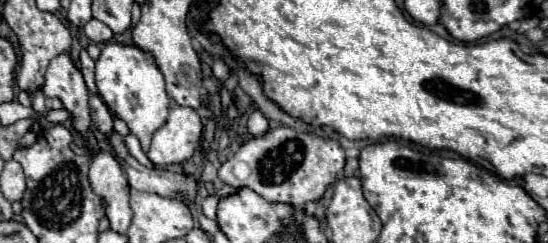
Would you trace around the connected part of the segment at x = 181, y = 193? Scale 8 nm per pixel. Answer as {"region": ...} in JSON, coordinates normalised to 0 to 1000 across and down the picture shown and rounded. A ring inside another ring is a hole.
{"region":[[[204,539],[197,556],[201,605],[208,638],[223,663],[223,687],[230,704],[234,753],[241,778],[285,794],[307,819],[328,819],[336,835],[354,835],[361,802],[361,737],[347,712],[314,712],[314,704],[277,704],[263,679],[255,679],[230,613],[226,564],[215,539]]]}

